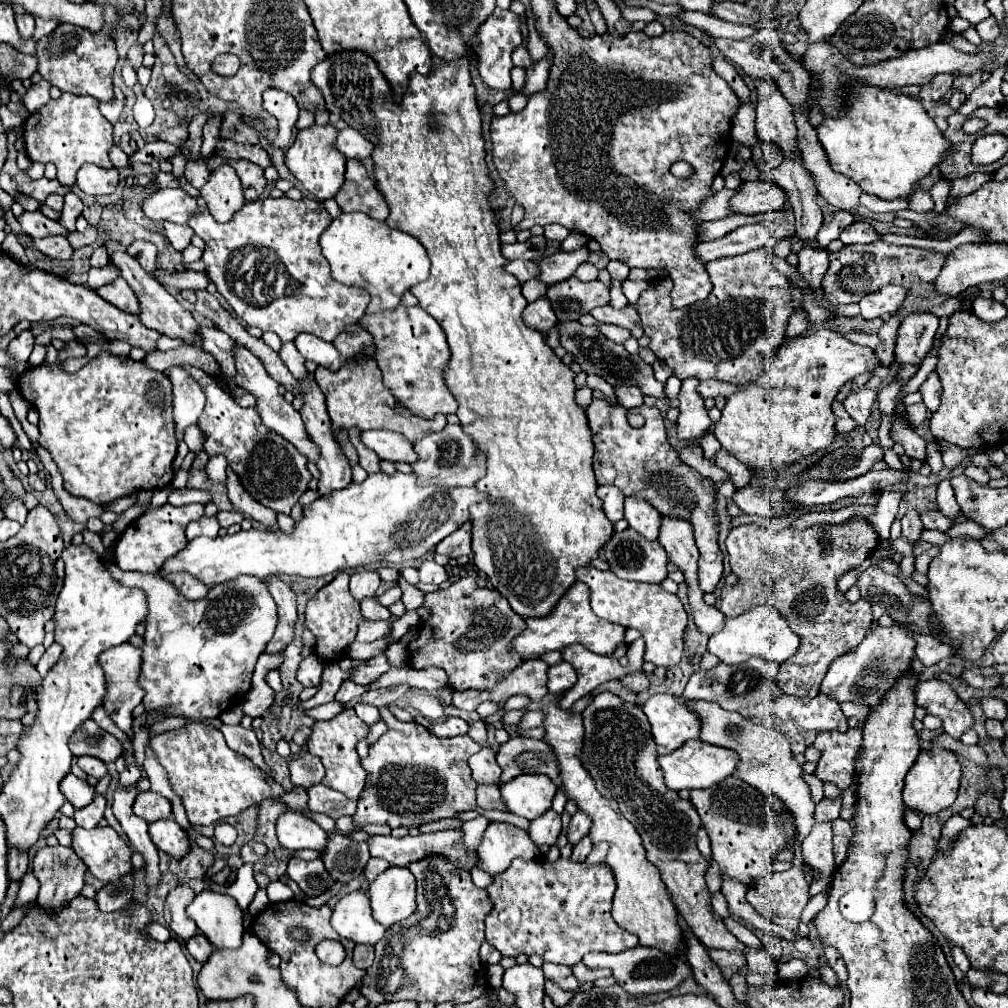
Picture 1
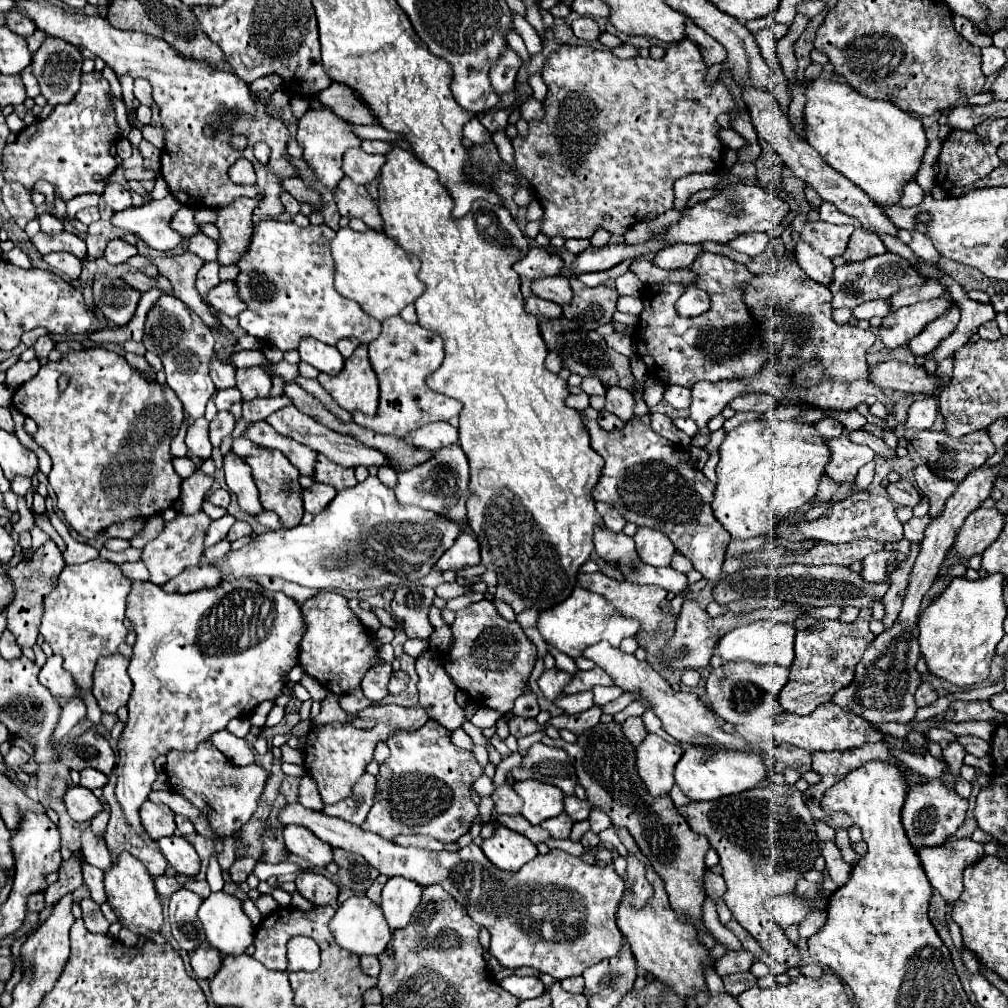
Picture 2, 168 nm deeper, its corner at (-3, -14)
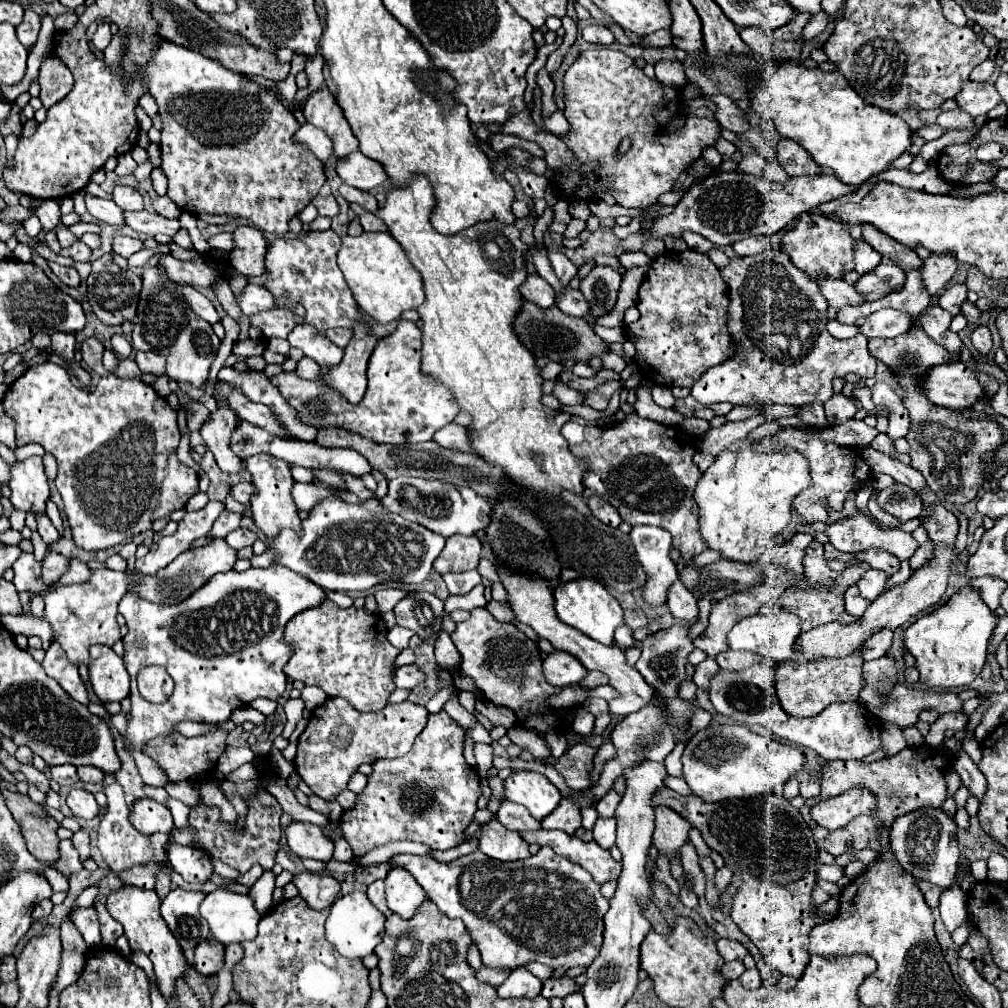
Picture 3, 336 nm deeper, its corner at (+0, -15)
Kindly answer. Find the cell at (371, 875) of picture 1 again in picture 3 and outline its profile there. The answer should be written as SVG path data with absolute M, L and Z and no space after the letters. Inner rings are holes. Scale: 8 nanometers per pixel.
M376 880L368 886L368 898L380 912L388 912L386 900L384 900L384 880Z

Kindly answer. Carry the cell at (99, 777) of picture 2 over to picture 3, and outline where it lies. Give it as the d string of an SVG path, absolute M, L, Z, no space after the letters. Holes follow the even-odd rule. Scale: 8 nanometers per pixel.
M80 766L78 768L78 778L82 782L90 782L90 784L98 784L104 780L104 772L100 768L94 766Z

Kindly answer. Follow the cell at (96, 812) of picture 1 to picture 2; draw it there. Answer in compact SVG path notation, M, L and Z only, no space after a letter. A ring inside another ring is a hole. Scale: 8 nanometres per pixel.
M87 829L87 831L83 831L81 841L83 841L83 855L87 857L87 861L91 865L97 865L99 869L107 871L111 867L111 855L109 855L107 847L103 845L103 839L97 839L93 835L93 831Z

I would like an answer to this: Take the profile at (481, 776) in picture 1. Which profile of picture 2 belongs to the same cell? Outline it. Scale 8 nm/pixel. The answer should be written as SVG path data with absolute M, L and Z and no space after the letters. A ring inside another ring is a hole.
M501 785L499 789L495 789L495 793L491 795L495 801L495 813L497 815L519 815L521 813L521 797L515 795L511 785Z

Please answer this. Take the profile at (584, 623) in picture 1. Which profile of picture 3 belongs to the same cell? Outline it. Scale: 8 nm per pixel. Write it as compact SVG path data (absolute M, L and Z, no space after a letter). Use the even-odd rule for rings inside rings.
M578 578L578 580L566 582L554 590L554 600L556 600L556 604L554 604L556 614L564 624L580 630L582 634L586 634L592 640L602 642L606 646L614 644L614 630L618 626L624 626L624 610L620 608L618 600L602 584L598 584L594 580Z

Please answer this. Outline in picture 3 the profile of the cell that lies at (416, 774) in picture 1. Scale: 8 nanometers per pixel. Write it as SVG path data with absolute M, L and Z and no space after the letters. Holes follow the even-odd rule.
M444 710L428 716L426 728L418 734L412 750L402 758L376 760L374 770L368 776L368 786L360 794L356 808L348 810L340 818L340 828L354 850L354 856L362 856L376 846L384 846L394 840L422 842L434 850L448 850L464 842L462 832L474 818L476 802L480 798L480 778L472 766L464 760L464 730Z

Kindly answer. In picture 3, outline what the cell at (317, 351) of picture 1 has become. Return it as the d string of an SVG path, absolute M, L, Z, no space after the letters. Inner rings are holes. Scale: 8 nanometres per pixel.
M306 324L296 326L290 332L288 342L292 348L300 348L304 356L312 358L320 366L330 366L330 368L338 366L344 356L344 352L338 346L334 346L328 338L320 336L312 326L306 326Z

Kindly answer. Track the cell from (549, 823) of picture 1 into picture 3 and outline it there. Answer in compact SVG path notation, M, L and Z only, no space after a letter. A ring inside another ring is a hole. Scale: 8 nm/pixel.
M562 798L560 806L550 816L546 816L546 820L542 820L542 828L544 830L562 830L562 832L574 834L580 828L578 806L572 800Z

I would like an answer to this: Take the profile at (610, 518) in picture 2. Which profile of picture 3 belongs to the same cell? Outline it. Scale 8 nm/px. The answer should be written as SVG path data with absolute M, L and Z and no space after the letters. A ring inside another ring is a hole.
M592 496L592 498L588 498L588 506L590 506L592 514L594 514L600 522L604 522L604 524L608 524L608 526L612 526L612 528L618 528L618 526L620 526L622 518L618 516L618 510L616 510L614 506L610 506L606 500L602 500L602 498L598 498L598 496Z

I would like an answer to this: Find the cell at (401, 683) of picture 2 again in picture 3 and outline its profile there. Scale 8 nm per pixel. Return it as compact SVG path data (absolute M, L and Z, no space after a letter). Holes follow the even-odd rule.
M414 664L402 666L402 668L398 668L394 672L394 684L396 684L396 688L408 688L410 690L410 688L418 686L422 680L424 680L424 674Z

